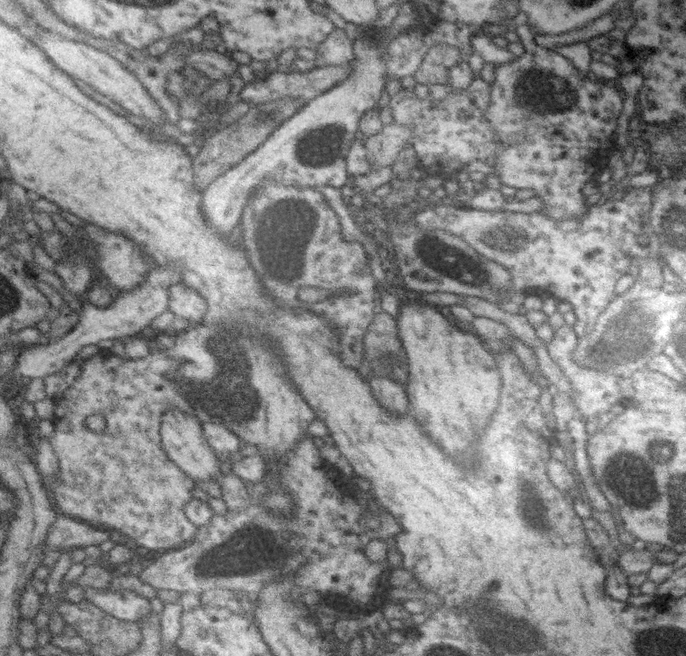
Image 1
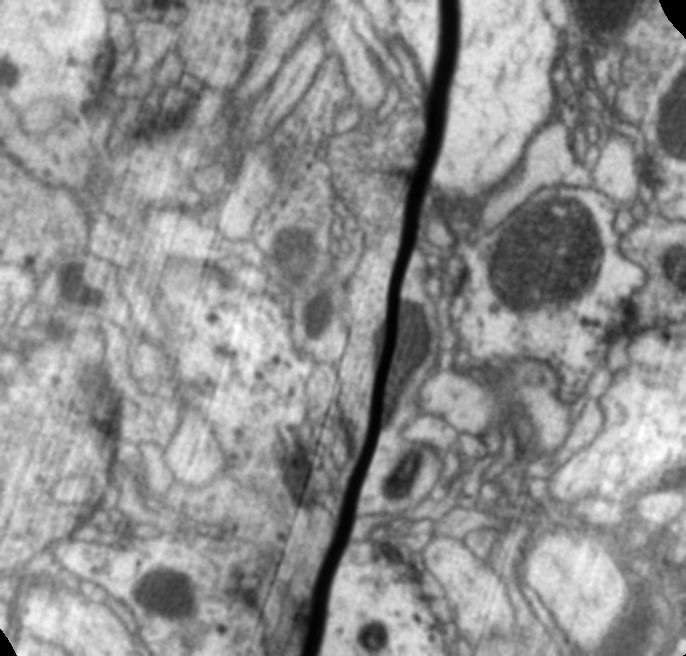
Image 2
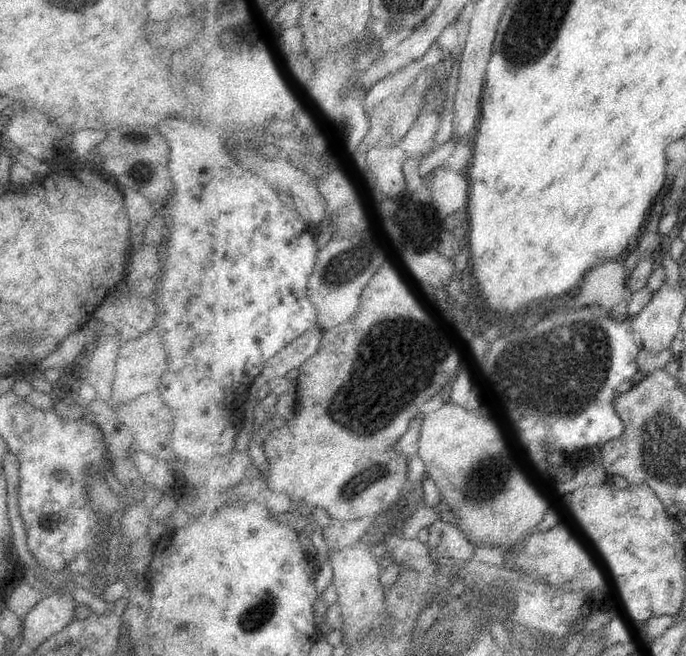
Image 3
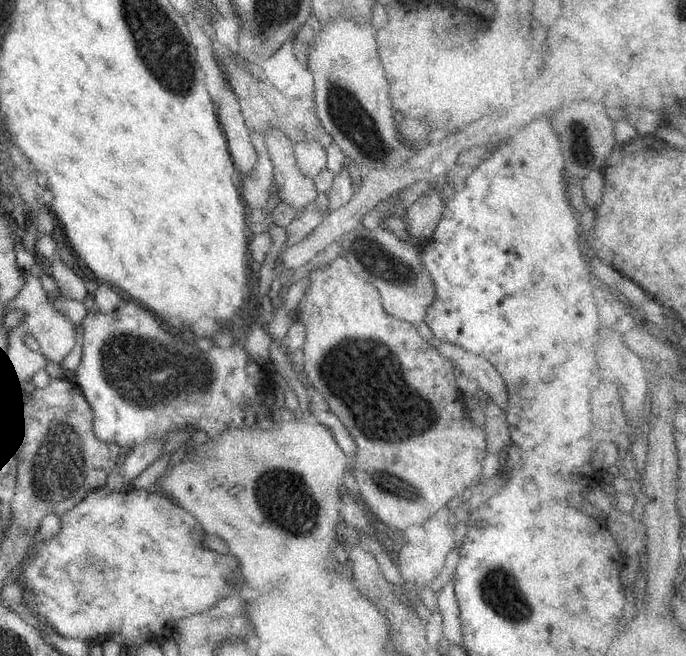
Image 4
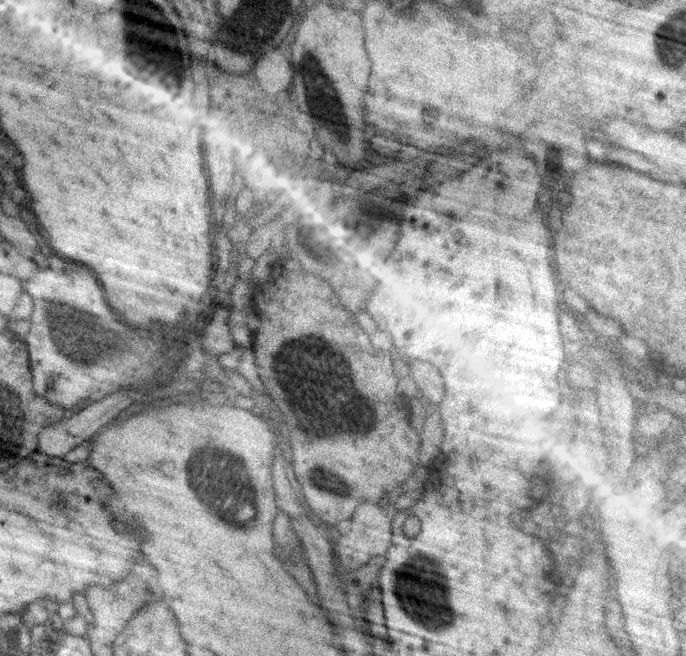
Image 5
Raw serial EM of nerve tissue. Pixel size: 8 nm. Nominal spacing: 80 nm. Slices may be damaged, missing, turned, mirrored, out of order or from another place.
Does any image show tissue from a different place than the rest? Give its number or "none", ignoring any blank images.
1

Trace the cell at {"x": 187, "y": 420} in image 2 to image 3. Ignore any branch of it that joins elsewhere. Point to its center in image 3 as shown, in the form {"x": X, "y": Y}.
{"x": 140, "y": 362}

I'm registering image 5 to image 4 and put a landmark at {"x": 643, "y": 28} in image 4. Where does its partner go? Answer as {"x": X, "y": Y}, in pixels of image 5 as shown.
{"x": 632, "y": 60}

